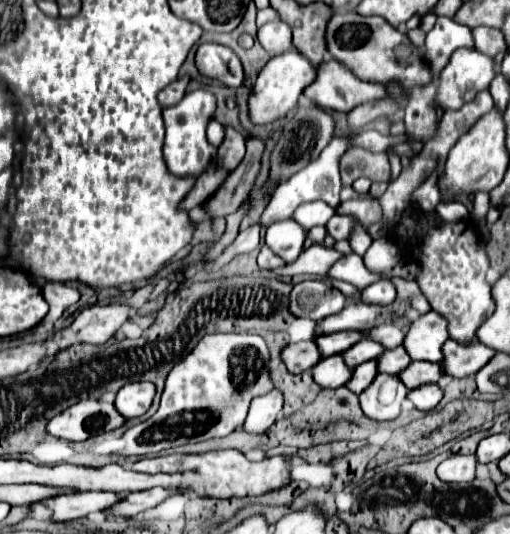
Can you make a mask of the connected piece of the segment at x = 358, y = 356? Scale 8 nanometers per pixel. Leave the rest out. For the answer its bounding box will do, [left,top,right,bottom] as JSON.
[341,338,385,368]

